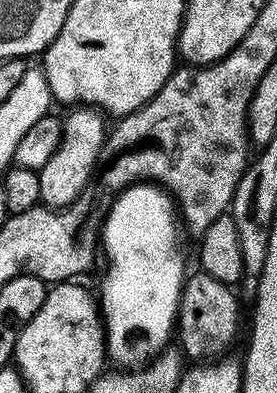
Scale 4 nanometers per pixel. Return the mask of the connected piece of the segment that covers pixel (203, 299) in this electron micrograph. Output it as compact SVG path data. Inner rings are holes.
M194 272L194 276L192 273L186 279L185 288L181 291L176 331L179 340L181 336L180 351L188 359L190 356L190 361L209 362L232 349L229 347L236 342L237 331L241 328L241 308L237 305L238 293L230 285L211 278L206 272Z

